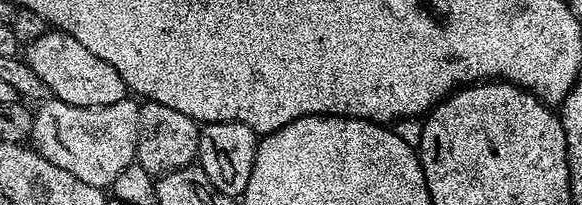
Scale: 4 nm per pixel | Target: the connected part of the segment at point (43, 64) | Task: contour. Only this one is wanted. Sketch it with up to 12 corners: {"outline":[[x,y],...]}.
{"outline":[[49,29],[26,44],[29,69],[78,107],[128,98],[121,73]]}

